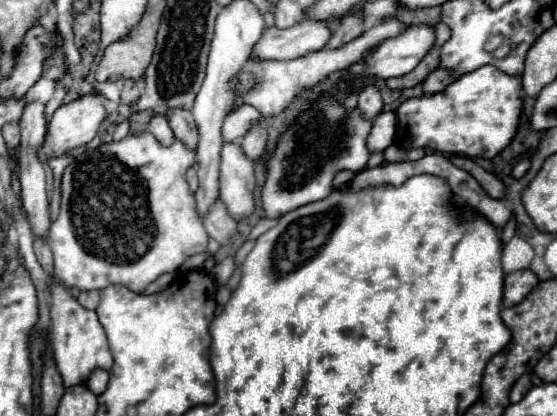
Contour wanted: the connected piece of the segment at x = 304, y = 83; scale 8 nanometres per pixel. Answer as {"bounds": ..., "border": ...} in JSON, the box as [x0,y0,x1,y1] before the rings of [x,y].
{"bounds":[243,19,405,115],"border":[[[391,19],[391,21],[379,23],[371,29],[367,29],[361,37],[353,39],[349,45],[343,45],[341,49],[335,49],[335,51],[321,49],[321,51],[309,53],[305,57],[297,57],[293,61],[257,61],[257,63],[251,63],[251,71],[257,75],[257,85],[243,99],[245,99],[245,103],[249,103],[257,111],[261,111],[261,115],[277,115],[287,105],[291,105],[293,97],[301,89],[309,89],[309,87],[317,85],[321,79],[325,79],[329,73],[333,73],[337,69],[347,69],[351,63],[357,63],[367,49],[379,45],[381,41],[385,41],[389,37],[399,35],[403,29],[405,29],[403,23],[399,23],[397,19]]]}

